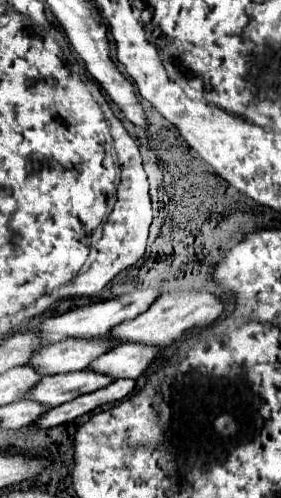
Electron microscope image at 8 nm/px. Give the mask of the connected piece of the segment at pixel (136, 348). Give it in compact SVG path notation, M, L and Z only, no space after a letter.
M124 343L98 355L98 359L94 359L86 369L102 373L110 379L138 379L146 371L148 363L160 355L160 351L160 347Z

